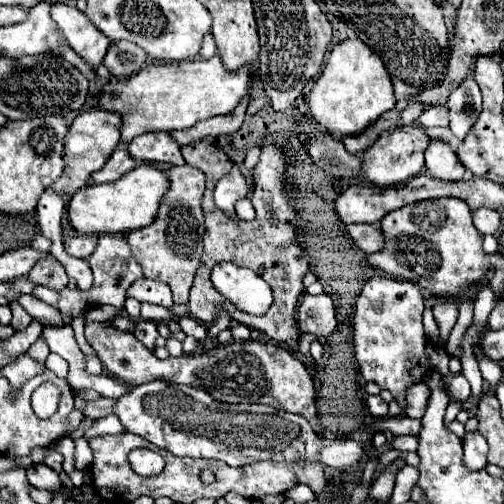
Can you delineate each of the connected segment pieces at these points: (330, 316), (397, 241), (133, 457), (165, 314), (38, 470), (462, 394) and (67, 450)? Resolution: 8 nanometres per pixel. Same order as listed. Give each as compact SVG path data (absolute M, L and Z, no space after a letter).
M322 293L322 295L302 295L302 301L296 311L296 321L298 321L298 331L300 333L312 333L318 339L328 337L336 329L336 311L332 299Z
M454 197L400 207L382 219L380 229L386 237L384 249L370 255L368 263L394 277L418 283L428 295L460 297L462 287L480 281L498 263L498 255L484 253L482 235L472 223L468 205Z
M135 449L128 455L130 466L138 475L142 477L154 477L162 473L164 469L164 459L160 453L150 451L150 449Z
M142 303L142 319L150 319L150 321L170 321L172 313L166 307L160 305L152 305L152 303Z
M32 465L30 469L26 469L28 481L30 485L38 487L38 489L46 489L46 491L58 491L60 489L60 477L54 469L50 469L48 465Z
M450 373L448 377L444 377L446 381L446 391L450 395L452 401L468 401L470 397L470 383L466 381L466 377L462 373Z
M62 437L56 443L52 443L50 449L64 455L64 471L72 473L74 471L74 441L70 437Z

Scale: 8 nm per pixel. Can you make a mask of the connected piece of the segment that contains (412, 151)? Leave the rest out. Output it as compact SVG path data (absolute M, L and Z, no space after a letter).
M408 125L408 127L382 133L378 141L368 151L364 151L364 167L362 167L364 177L378 187L406 183L410 177L418 175L424 169L424 151L428 143L430 143L430 137L424 133L420 125Z

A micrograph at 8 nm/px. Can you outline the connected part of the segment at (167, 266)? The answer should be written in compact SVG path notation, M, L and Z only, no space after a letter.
M190 165L172 167L166 171L166 175L170 179L170 189L160 203L156 221L150 227L142 227L128 233L126 241L132 247L136 261L142 265L144 277L158 279L170 285L174 303L182 305L182 303L188 303L188 293L204 253L204 247L202 247L204 217L200 211L200 203L202 203L206 179L202 171Z

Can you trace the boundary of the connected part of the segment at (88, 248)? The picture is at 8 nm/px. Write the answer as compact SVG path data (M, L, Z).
M68 235L64 237L64 249L68 255L72 257L80 257L80 259L88 259L88 255L92 255L92 251L96 249L98 239L92 235Z

